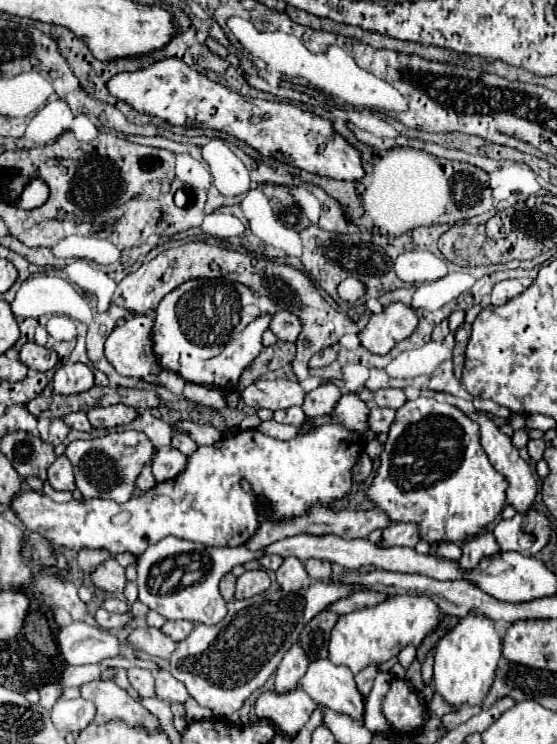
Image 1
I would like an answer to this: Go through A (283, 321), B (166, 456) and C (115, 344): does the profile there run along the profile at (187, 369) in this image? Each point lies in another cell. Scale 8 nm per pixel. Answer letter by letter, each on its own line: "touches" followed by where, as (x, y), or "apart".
A: touches (270, 318)
B: apart
C: touches (152, 344)

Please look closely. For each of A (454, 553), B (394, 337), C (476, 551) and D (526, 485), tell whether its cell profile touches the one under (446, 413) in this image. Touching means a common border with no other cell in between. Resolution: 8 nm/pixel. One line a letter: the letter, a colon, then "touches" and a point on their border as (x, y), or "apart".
A: touches (447, 541)
B: apart
C: touches (475, 535)
D: touches (488, 458)

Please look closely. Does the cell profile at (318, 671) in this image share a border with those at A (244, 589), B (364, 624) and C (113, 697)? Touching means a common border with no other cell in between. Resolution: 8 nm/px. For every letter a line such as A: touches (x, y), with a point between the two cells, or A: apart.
A: apart
B: touches (340, 665)
C: apart

